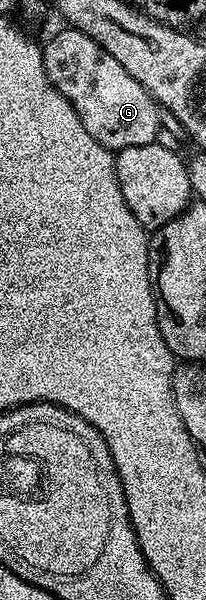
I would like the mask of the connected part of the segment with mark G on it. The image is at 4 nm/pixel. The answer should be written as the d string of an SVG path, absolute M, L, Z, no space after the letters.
M65 26L62 29L49 41L44 41L41 49L43 66L49 84L55 86L55 90L59 90L71 106L75 106L79 122L87 126L87 134L114 154L122 152L127 146L154 143L163 120L159 105L151 93L135 82L135 78L131 78L131 74L127 74L127 70L123 70L123 66L119 66L107 50L103 50L103 46L99 46L99 42L78 28Z

